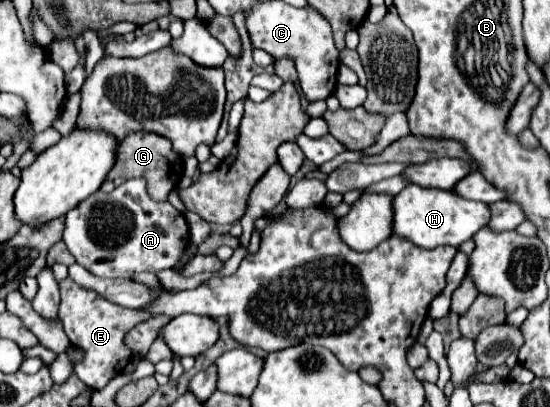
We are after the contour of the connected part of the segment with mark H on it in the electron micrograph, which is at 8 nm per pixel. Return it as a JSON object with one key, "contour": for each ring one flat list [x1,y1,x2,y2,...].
{"contour":[[408,185,394,199,394,235,404,235,418,247,434,249,440,245,460,247,460,243,474,237,476,231,486,227,490,221,490,205,480,201,468,201,456,191,426,189,420,185]]}

